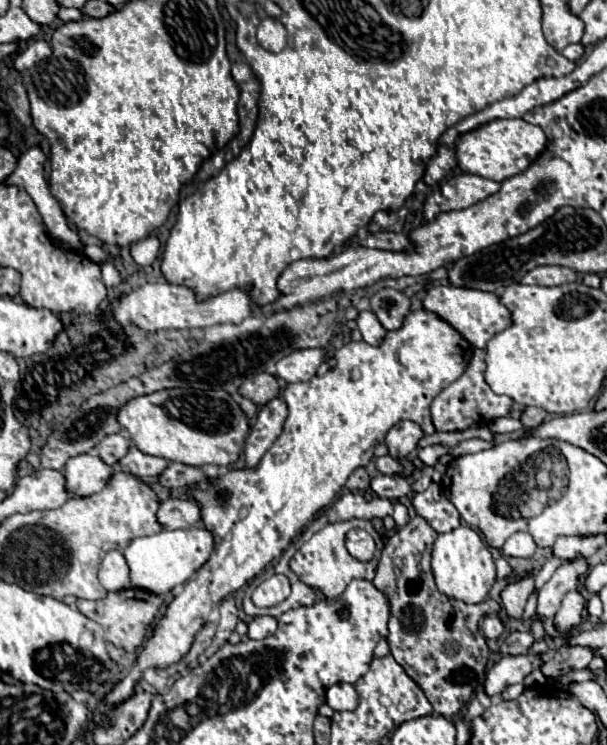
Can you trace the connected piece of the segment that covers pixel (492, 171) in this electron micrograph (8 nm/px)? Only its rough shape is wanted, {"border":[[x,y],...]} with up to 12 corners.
{"border":[[494,119],[456,141],[464,173],[504,181],[546,147],[524,119]]}

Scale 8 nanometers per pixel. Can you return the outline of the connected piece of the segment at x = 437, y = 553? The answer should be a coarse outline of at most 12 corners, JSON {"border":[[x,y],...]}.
{"border":[[468,525],[432,545],[438,591],[480,603],[496,567]]}

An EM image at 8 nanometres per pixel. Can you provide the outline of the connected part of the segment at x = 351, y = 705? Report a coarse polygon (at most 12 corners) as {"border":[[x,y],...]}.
{"border":[[338,683],[326,691],[334,711],[352,711],[358,705],[354,685]]}

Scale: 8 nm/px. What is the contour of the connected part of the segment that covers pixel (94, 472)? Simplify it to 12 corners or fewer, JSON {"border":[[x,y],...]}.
{"border":[[96,455],[68,459],[62,473],[68,493],[102,491],[112,467]]}

